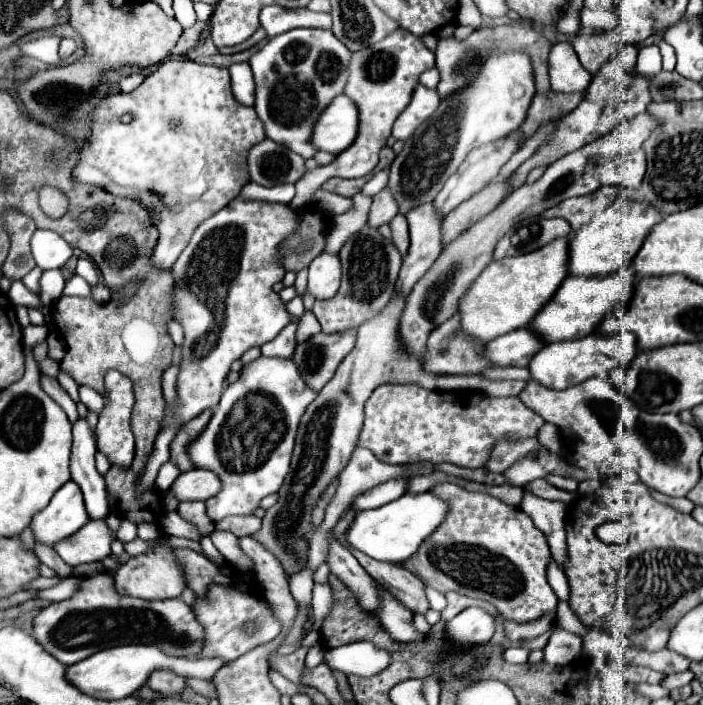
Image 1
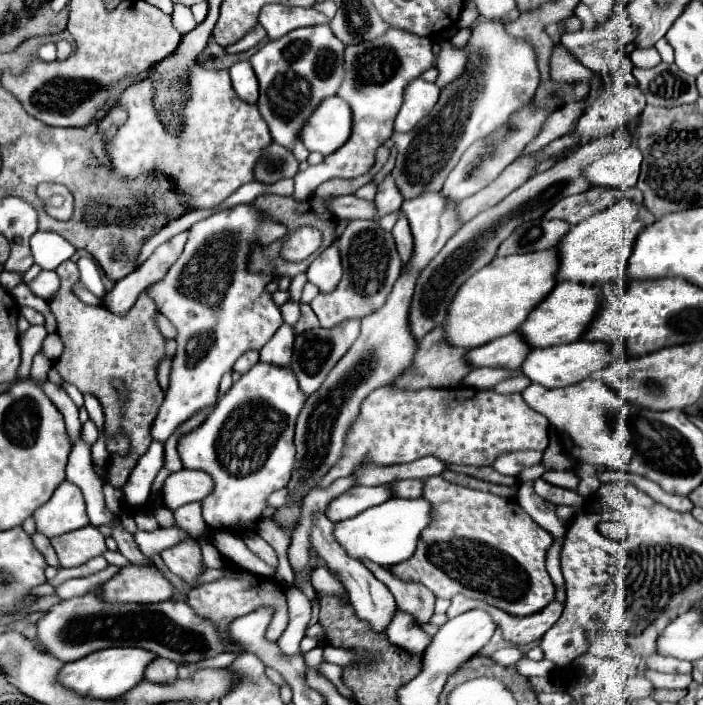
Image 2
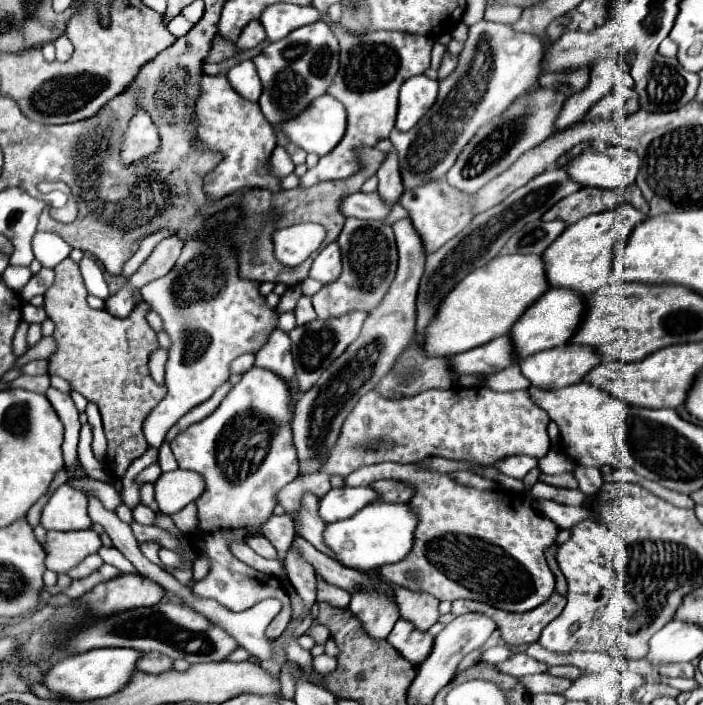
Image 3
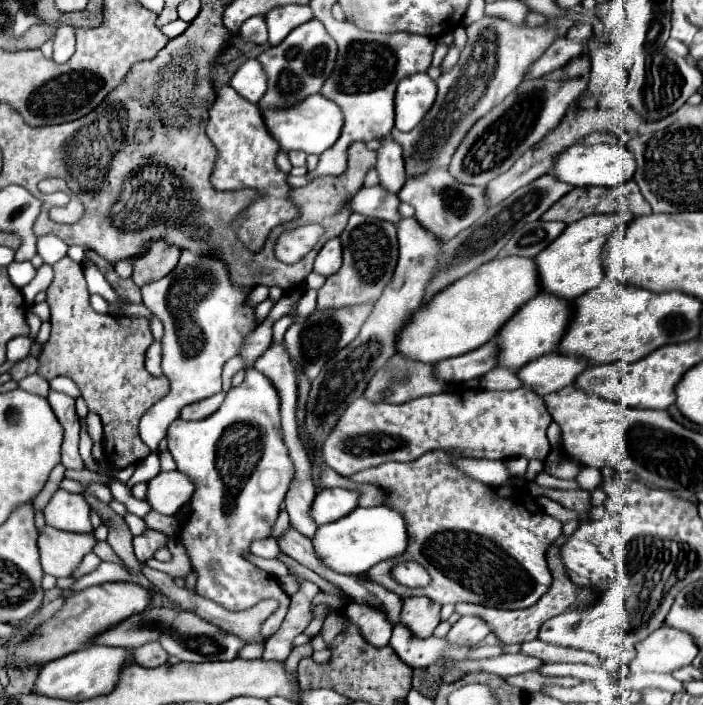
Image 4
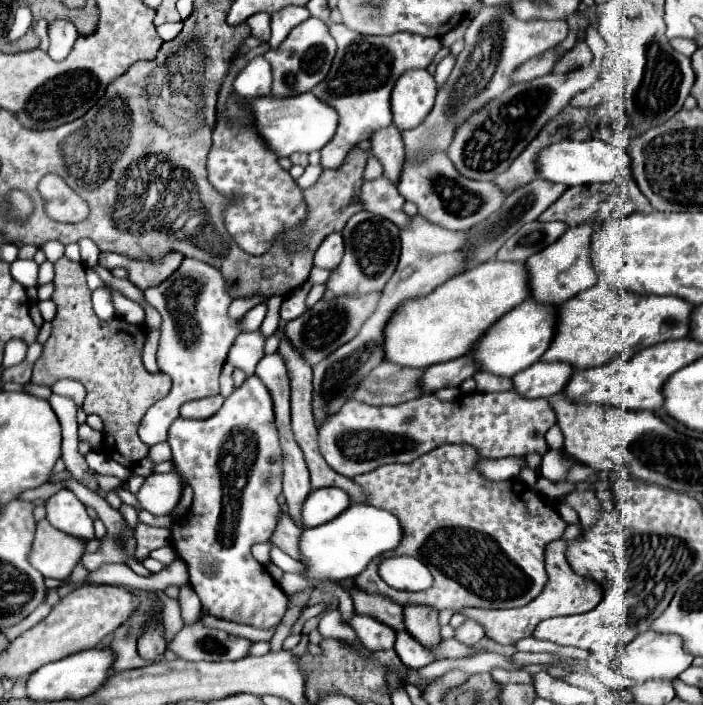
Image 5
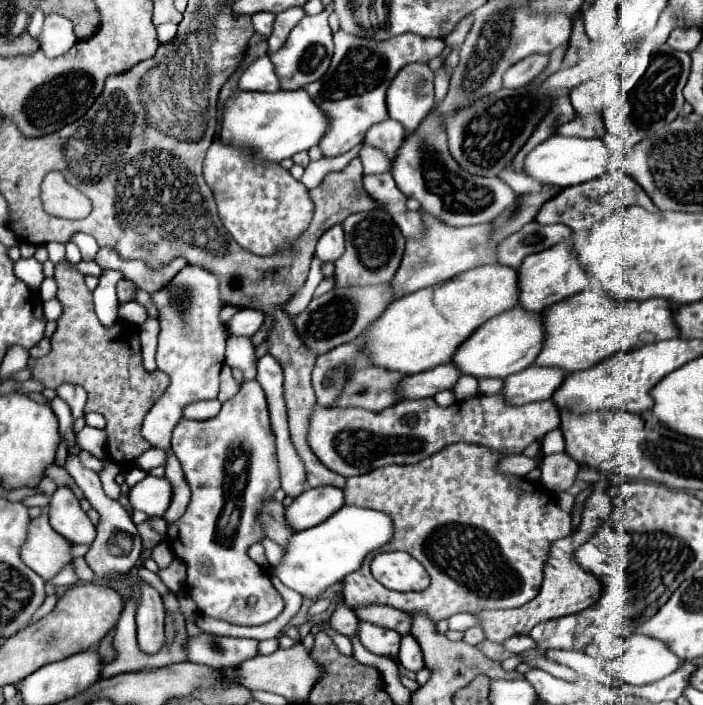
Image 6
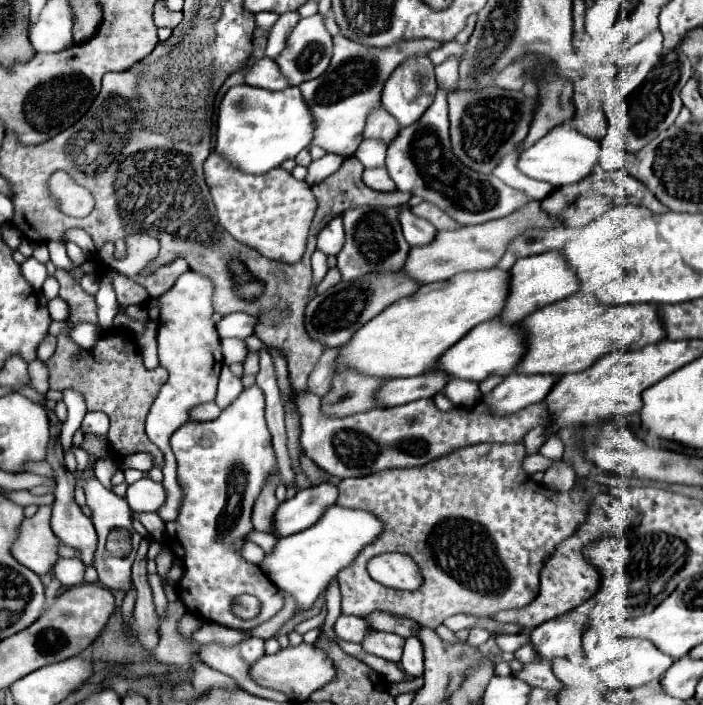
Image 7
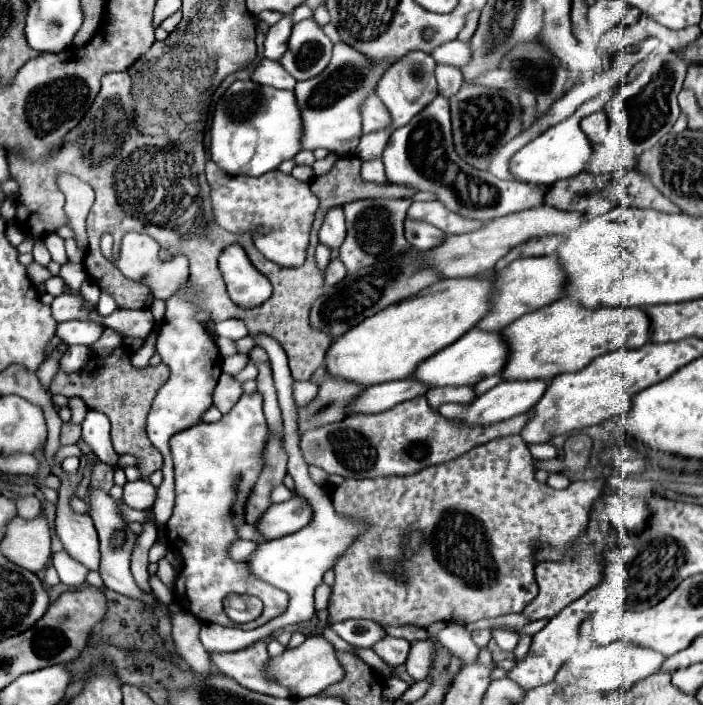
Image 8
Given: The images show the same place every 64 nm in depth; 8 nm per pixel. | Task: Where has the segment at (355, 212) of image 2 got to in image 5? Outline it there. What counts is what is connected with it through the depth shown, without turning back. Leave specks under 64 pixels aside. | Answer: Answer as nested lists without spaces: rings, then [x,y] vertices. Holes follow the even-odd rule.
[[[384,176],[376,178],[376,182],[364,182],[360,200],[366,212],[374,212],[380,218],[388,218],[398,228],[404,228],[404,224],[408,222],[408,216],[402,212],[404,198],[396,192],[394,184],[388,184],[388,180],[384,180]]]

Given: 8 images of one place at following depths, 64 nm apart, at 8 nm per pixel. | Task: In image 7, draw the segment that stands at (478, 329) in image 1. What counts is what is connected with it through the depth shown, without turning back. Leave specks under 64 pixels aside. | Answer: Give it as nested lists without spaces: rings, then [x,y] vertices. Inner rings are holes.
[[[500,268],[460,272],[446,282],[420,286],[418,292],[394,302],[364,324],[356,336],[342,346],[340,364],[378,378],[424,374],[432,370],[440,356],[474,326],[498,316],[504,310],[508,286],[510,272]]]

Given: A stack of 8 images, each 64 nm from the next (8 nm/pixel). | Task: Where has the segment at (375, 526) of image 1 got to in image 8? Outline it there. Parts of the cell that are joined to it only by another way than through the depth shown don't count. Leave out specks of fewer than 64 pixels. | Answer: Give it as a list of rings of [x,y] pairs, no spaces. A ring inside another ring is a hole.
[[[256,336],[256,342],[268,352],[270,362],[272,362],[272,370],[274,370],[278,402],[280,402],[280,410],[282,410],[282,418],[284,418],[284,450],[288,454],[288,474],[294,478],[296,492],[306,496],[314,508],[314,522],[310,522],[310,526],[298,530],[296,534],[288,534],[284,538],[276,538],[276,540],[268,540],[266,544],[260,544],[258,550],[252,554],[252,558],[248,560],[254,576],[260,576],[264,582],[274,584],[276,588],[284,590],[290,597],[286,611],[268,622],[268,628],[272,634],[276,628],[282,628],[286,624],[308,622],[314,618],[314,612],[316,612],[314,590],[322,584],[324,574],[328,570],[332,570],[336,566],[336,562],[344,556],[344,552],[356,542],[356,538],[368,530],[368,524],[364,524],[364,520],[354,518],[354,516],[340,516],[334,510],[332,500],[322,492],[322,488],[318,484],[312,482],[312,478],[308,474],[308,464],[304,462],[302,452],[300,452],[298,412],[296,412],[296,404],[292,398],[292,382],[294,380],[290,376],[286,352],[280,348],[280,344],[276,344],[276,340],[268,340],[268,336]]]

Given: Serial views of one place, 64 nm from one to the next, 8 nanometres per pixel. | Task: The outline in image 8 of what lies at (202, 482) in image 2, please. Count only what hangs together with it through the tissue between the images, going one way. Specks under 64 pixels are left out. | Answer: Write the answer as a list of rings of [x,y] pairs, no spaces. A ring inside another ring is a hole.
[[[148,480],[126,482],[122,500],[136,510],[150,510],[156,502],[156,488]]]

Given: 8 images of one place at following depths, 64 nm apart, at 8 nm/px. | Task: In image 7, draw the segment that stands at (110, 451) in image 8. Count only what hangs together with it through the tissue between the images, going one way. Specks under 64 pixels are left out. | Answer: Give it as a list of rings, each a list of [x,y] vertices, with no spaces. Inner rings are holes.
[[[88,412],[84,416],[82,430],[98,434],[98,436],[106,436],[106,432],[108,432],[108,418],[102,412]]]

